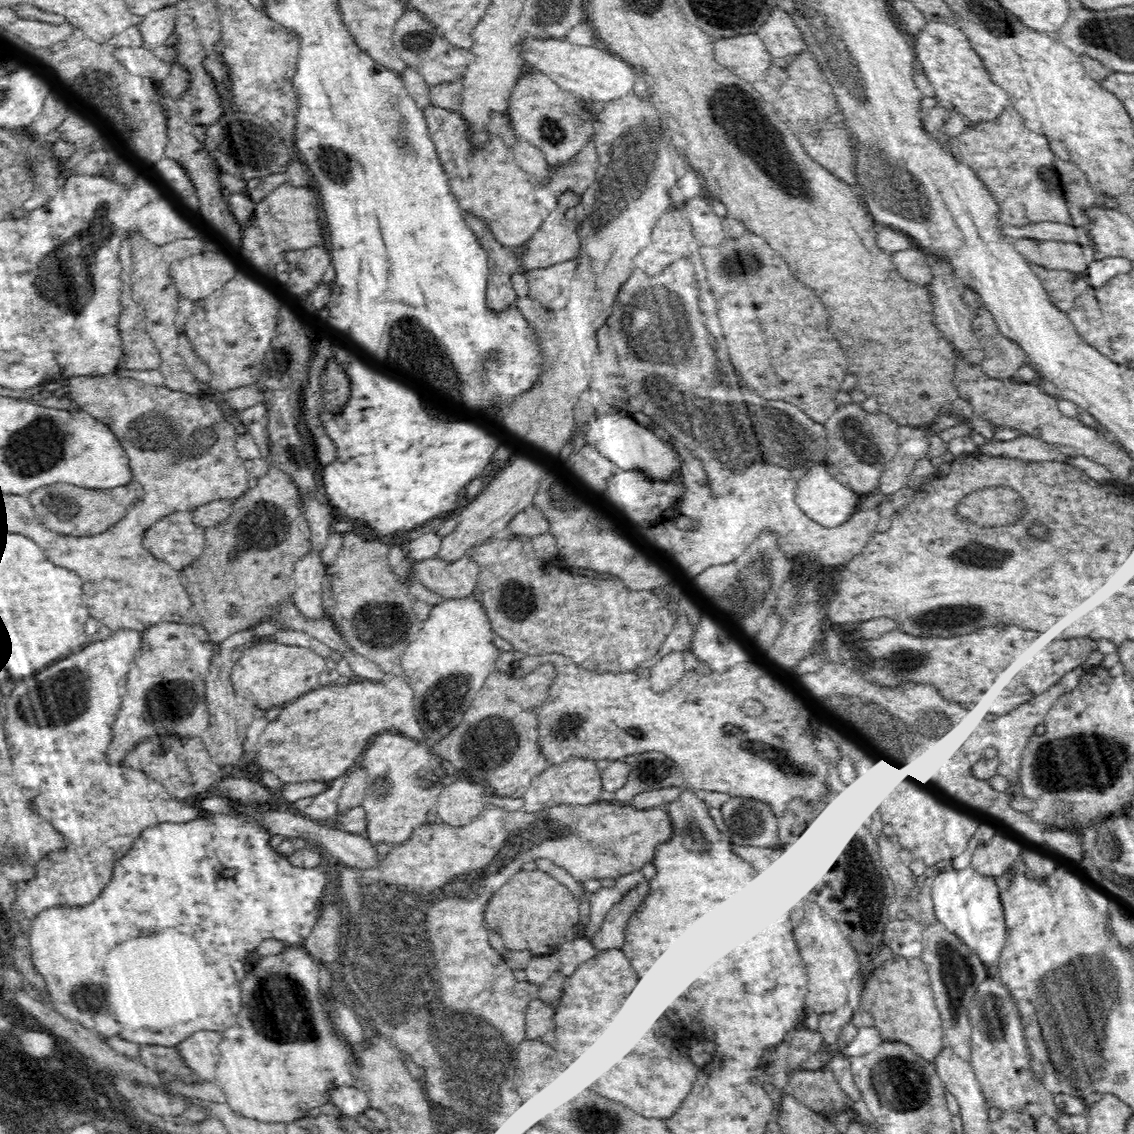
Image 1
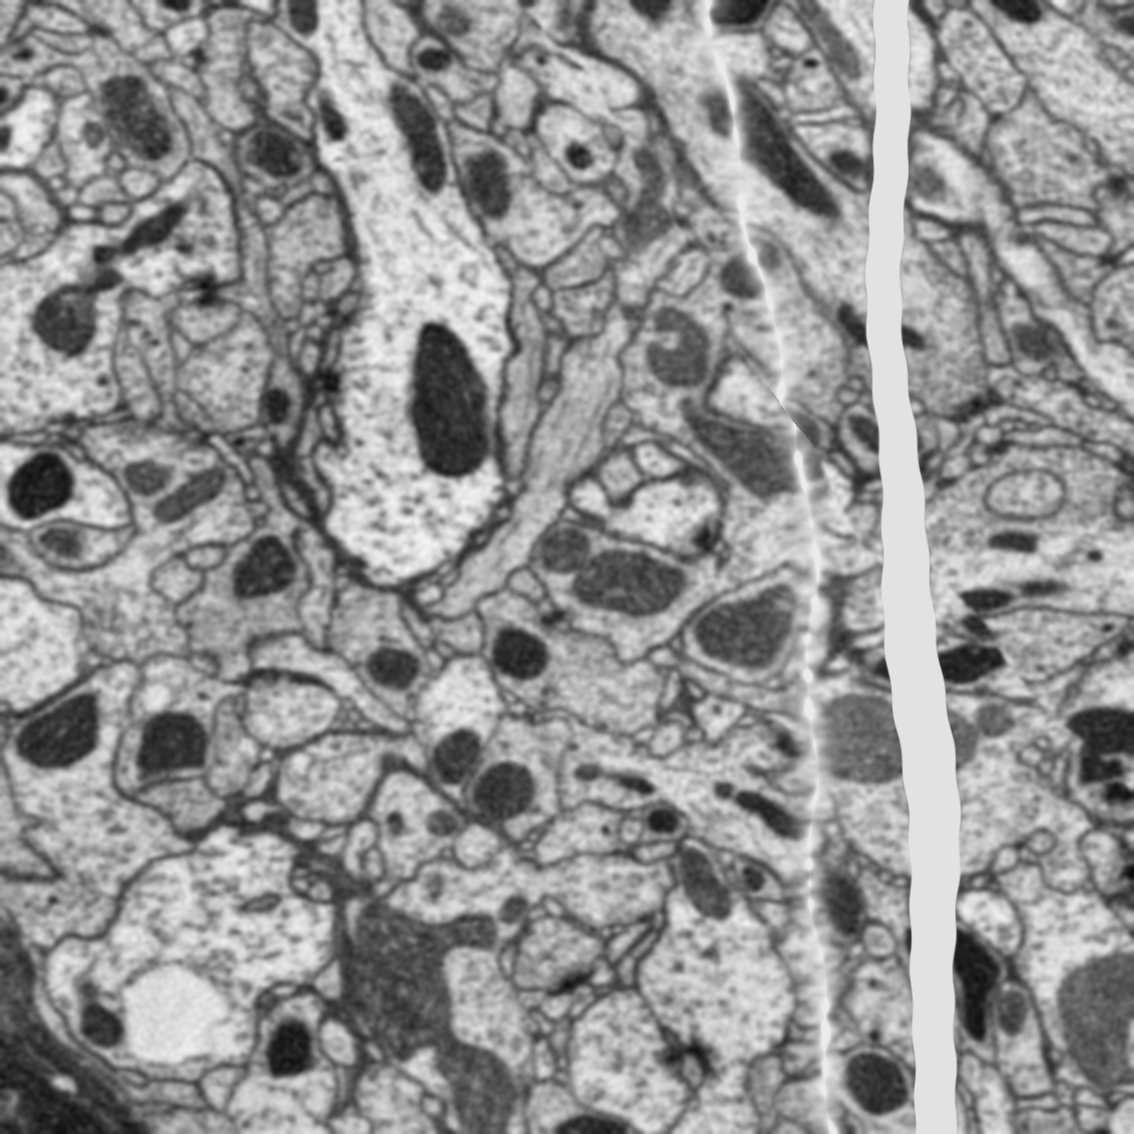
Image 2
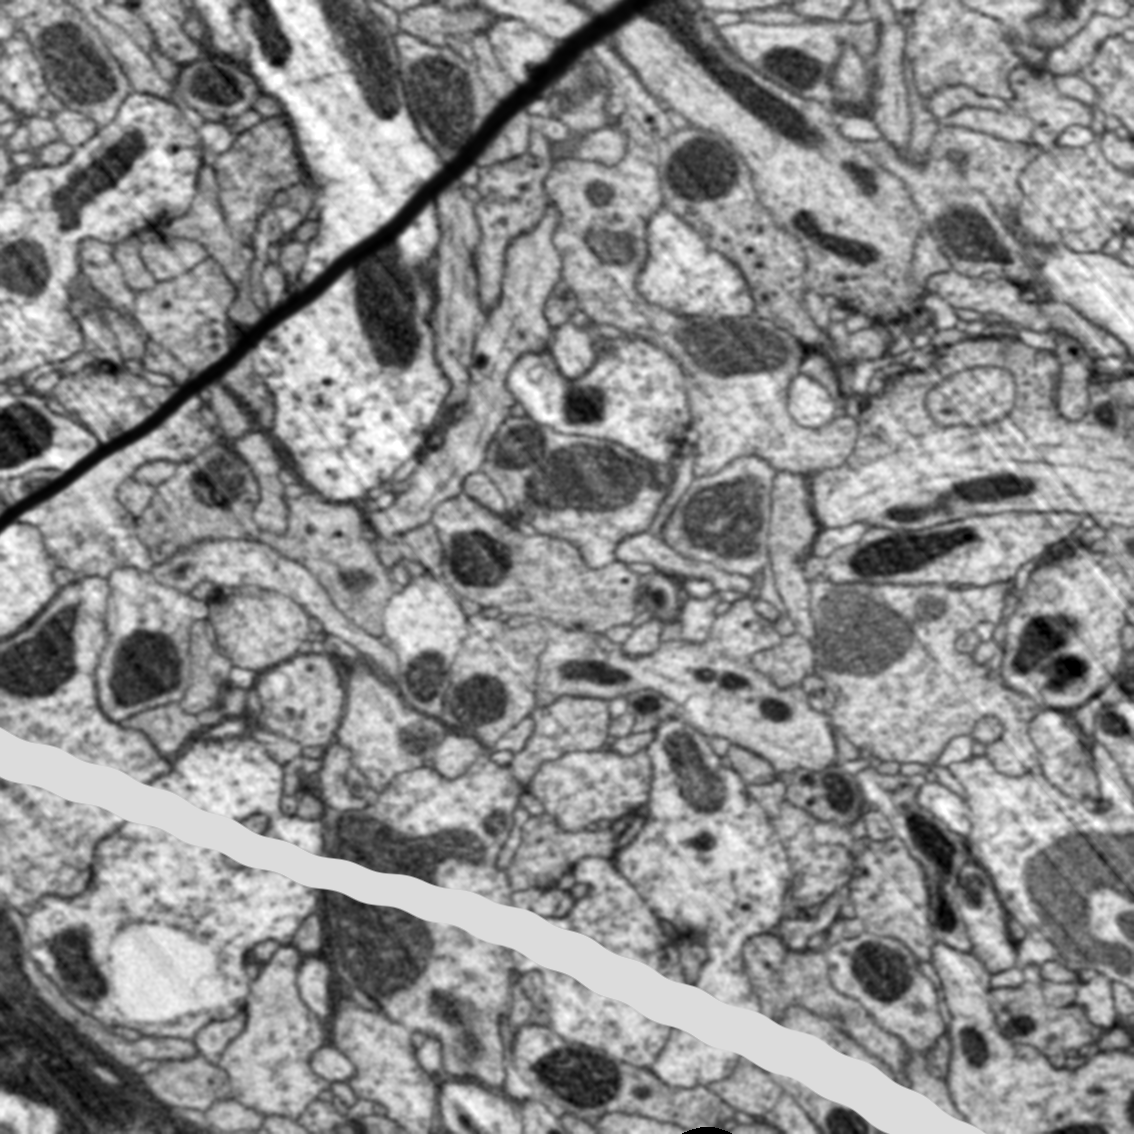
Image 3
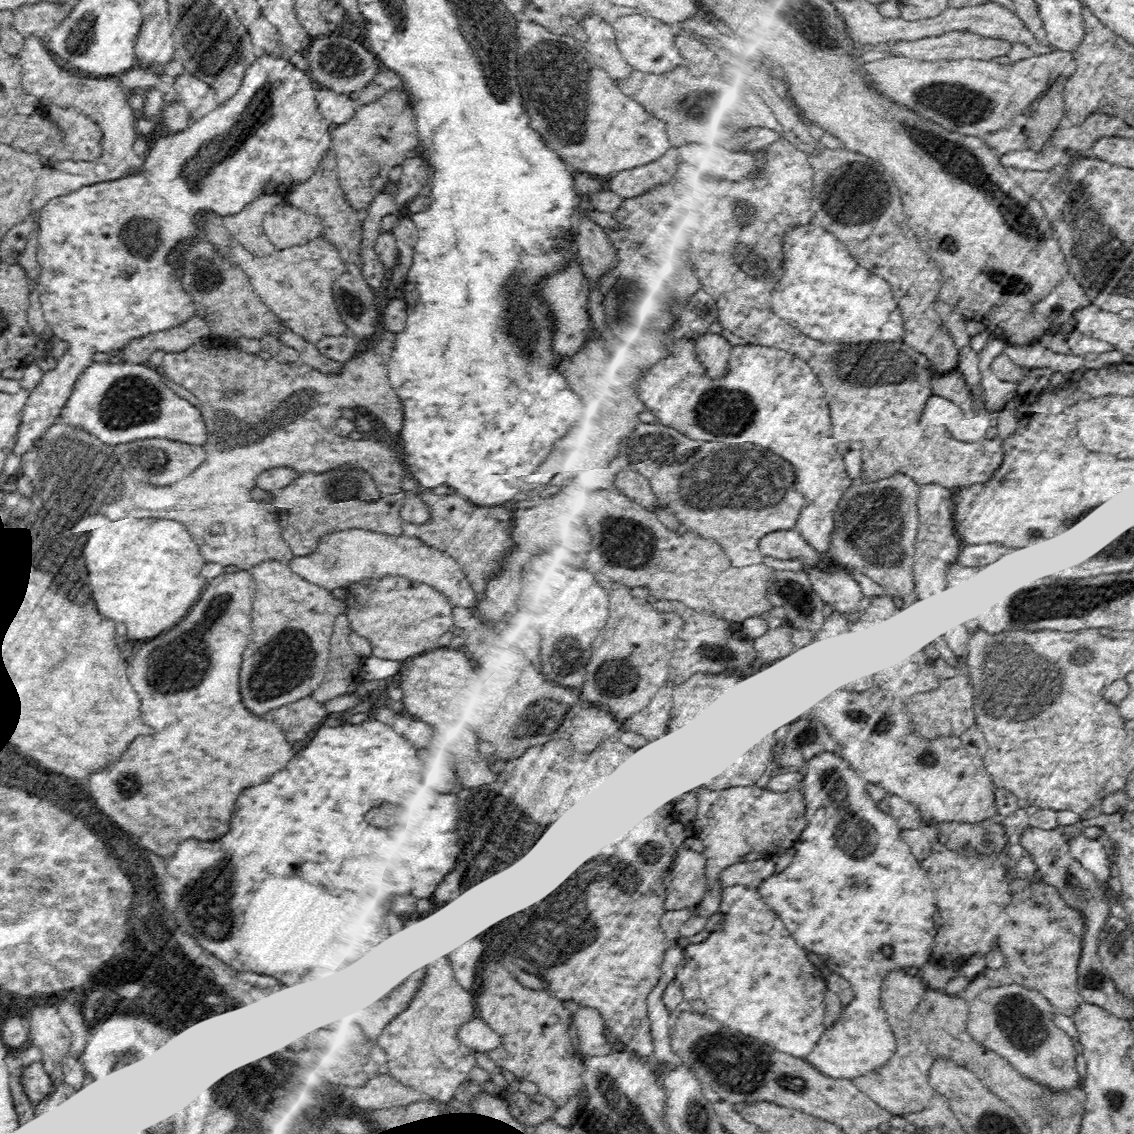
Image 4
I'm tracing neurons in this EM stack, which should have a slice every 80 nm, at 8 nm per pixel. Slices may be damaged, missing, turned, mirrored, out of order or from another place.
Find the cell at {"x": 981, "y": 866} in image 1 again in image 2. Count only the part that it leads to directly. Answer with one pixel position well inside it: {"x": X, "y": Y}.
{"x": 1089, "y": 975}

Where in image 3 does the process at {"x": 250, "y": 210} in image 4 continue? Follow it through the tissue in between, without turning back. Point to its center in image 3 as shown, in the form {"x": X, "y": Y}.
{"x": 136, "y": 277}

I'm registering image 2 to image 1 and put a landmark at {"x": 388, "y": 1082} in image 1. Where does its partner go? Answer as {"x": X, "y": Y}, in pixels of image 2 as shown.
{"x": 384, "y": 1108}

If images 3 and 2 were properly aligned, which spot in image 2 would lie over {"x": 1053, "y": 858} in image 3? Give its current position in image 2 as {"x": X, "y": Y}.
{"x": 1103, "y": 985}

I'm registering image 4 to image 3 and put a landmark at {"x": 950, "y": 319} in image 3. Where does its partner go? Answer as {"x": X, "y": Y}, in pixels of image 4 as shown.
{"x": 1074, "y": 343}

